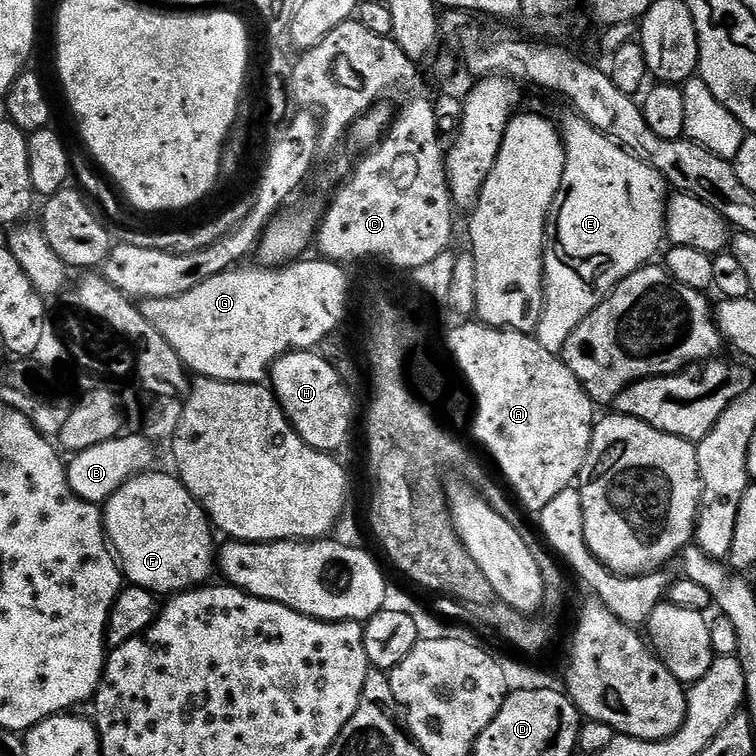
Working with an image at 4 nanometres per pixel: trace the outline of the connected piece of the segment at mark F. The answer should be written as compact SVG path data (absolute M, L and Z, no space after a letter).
M145 470L132 477L117 492L109 497L102 508L102 515L104 518L104 531L108 537L108 543L122 569L122 575L129 585L145 588L146 591L159 594L161 592L164 598L171 597L178 592L190 592L193 588L199 588L207 585L208 580L214 576L214 569L217 567L218 552L214 547L212 548L212 536L214 537L214 528L210 523L207 514L204 512L204 507L194 499L192 495L186 490L184 483L180 481L175 475L167 476L164 472L156 472L157 470Z

